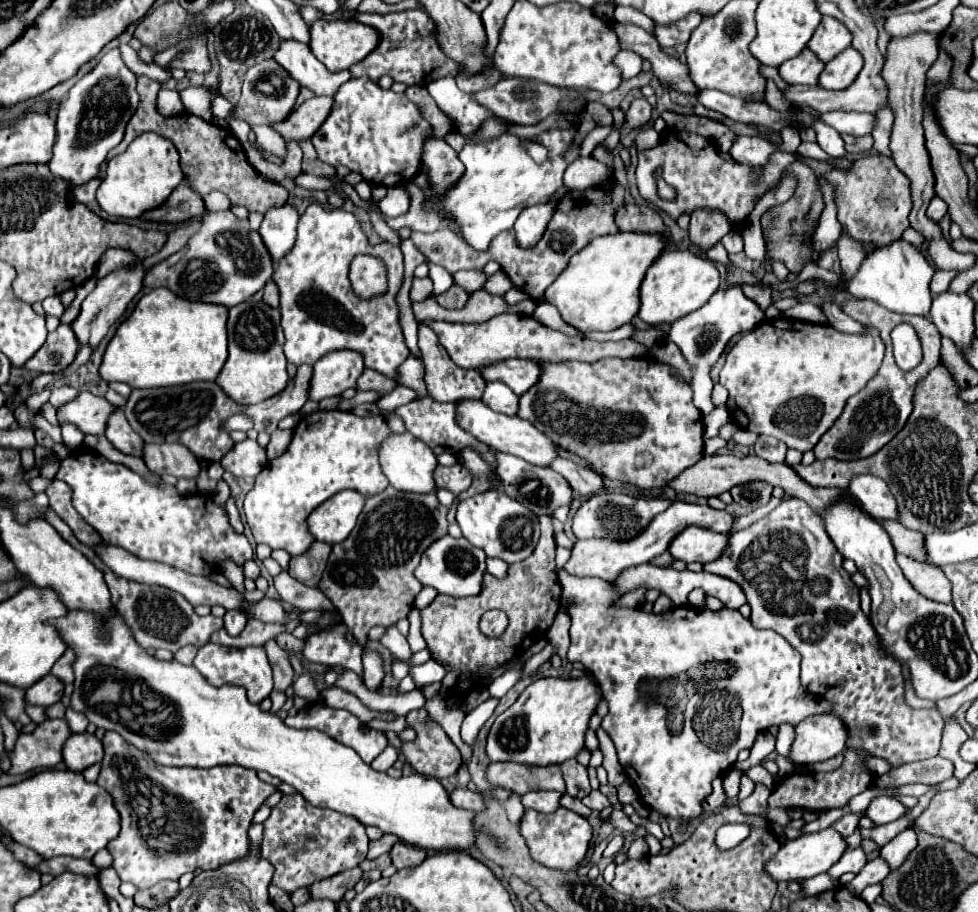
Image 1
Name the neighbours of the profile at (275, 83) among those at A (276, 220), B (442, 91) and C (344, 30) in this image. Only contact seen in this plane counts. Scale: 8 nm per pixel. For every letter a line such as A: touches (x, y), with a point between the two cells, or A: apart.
A: apart
B: apart
C: apart

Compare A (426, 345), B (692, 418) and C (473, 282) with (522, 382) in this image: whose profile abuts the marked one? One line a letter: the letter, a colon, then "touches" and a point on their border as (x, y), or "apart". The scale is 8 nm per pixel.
A: touches (481, 376)
B: touches (536, 381)
C: apart

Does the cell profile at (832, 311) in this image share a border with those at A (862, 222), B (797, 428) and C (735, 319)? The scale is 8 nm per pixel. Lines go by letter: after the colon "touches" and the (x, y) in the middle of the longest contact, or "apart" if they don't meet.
A: apart
B: touches (845, 332)
C: apart

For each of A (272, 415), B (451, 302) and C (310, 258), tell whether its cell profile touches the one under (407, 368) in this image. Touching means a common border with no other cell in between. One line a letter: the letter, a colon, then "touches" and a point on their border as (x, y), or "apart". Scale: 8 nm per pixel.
A: apart
B: apart
C: touches (400, 364)

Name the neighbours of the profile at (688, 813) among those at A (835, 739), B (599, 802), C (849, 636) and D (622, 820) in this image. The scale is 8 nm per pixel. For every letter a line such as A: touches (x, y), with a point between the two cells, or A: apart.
A: touches (810, 715)
B: apart
C: touches (799, 664)
D: apart

